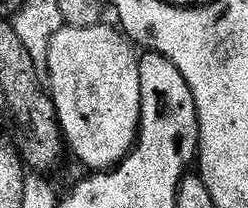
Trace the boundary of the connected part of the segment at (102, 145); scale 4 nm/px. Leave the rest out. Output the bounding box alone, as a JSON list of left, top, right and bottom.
[47,23,141,171]

